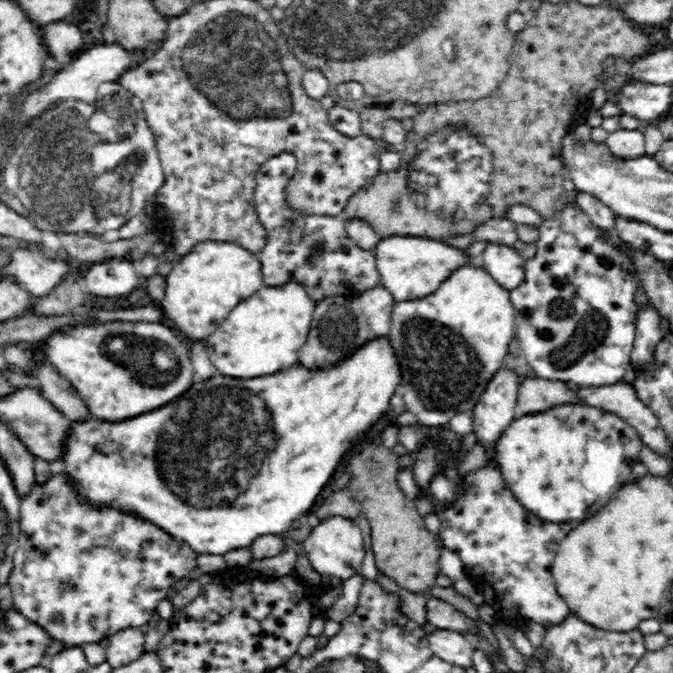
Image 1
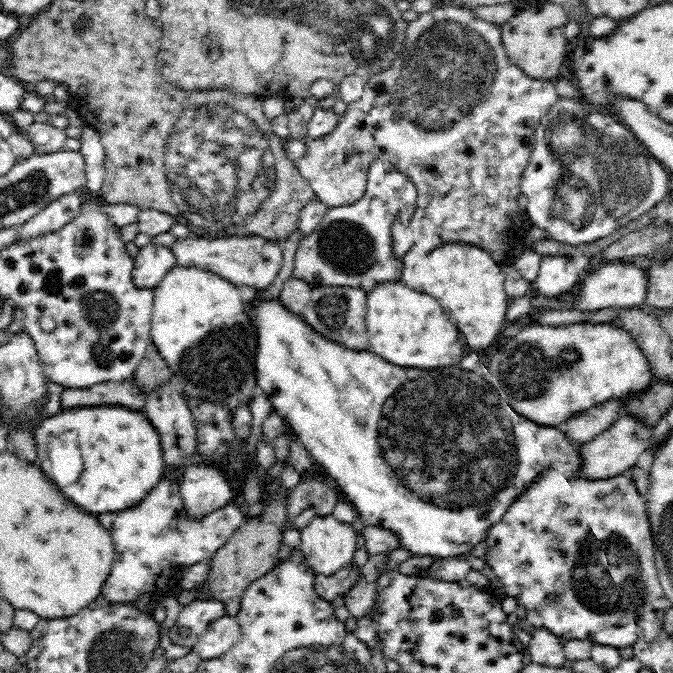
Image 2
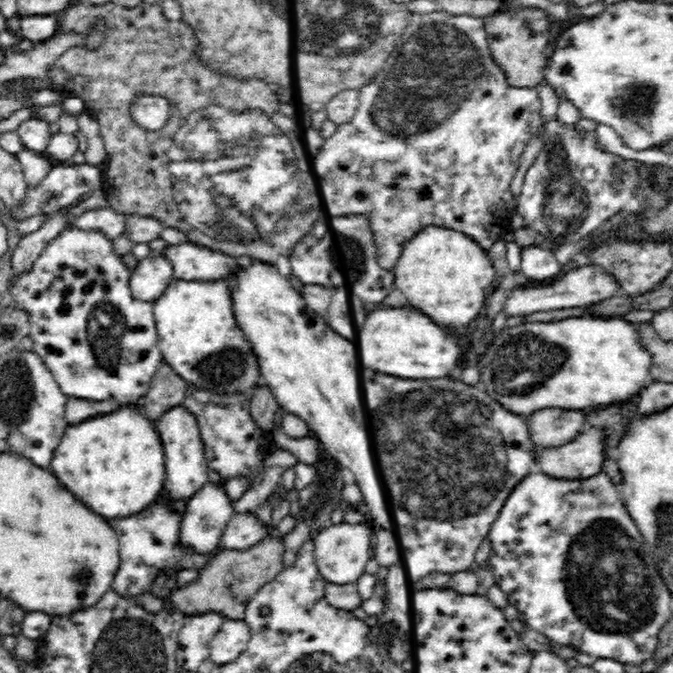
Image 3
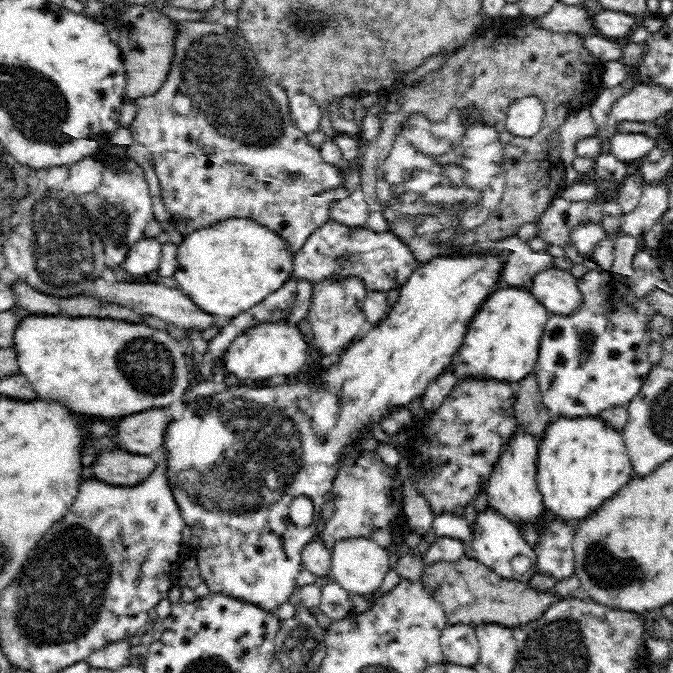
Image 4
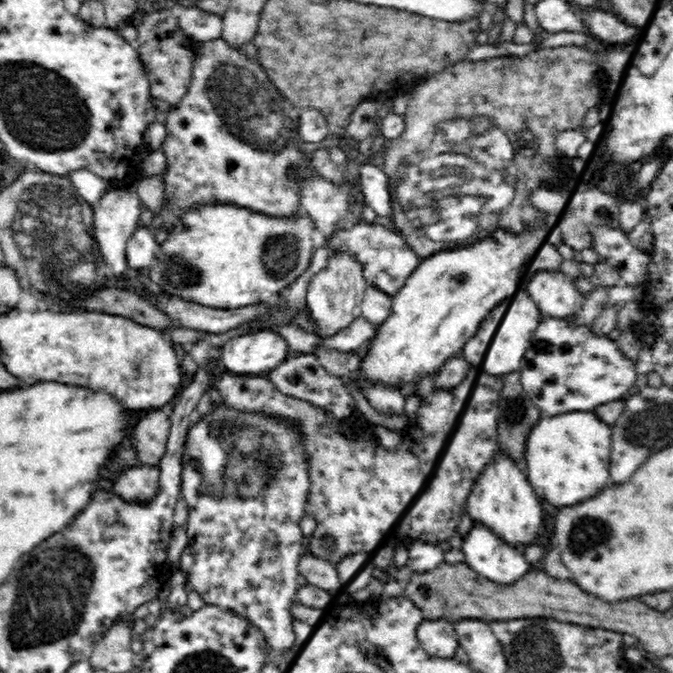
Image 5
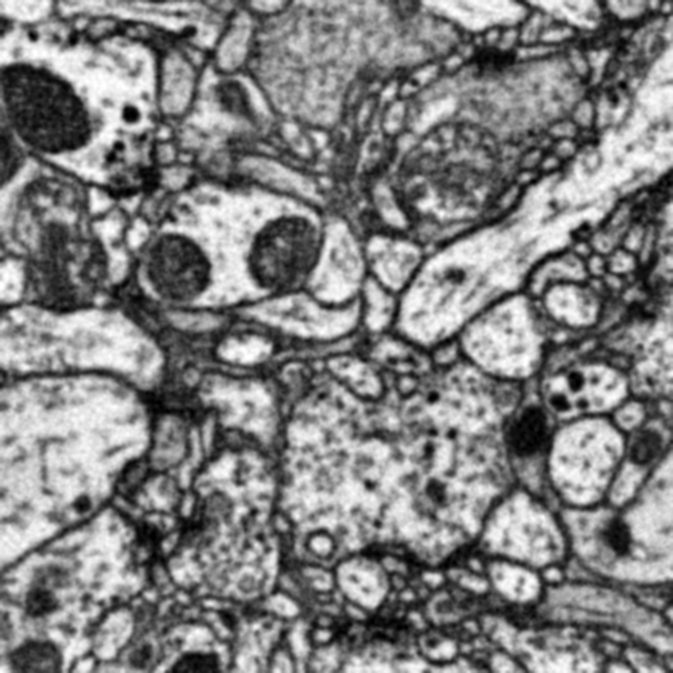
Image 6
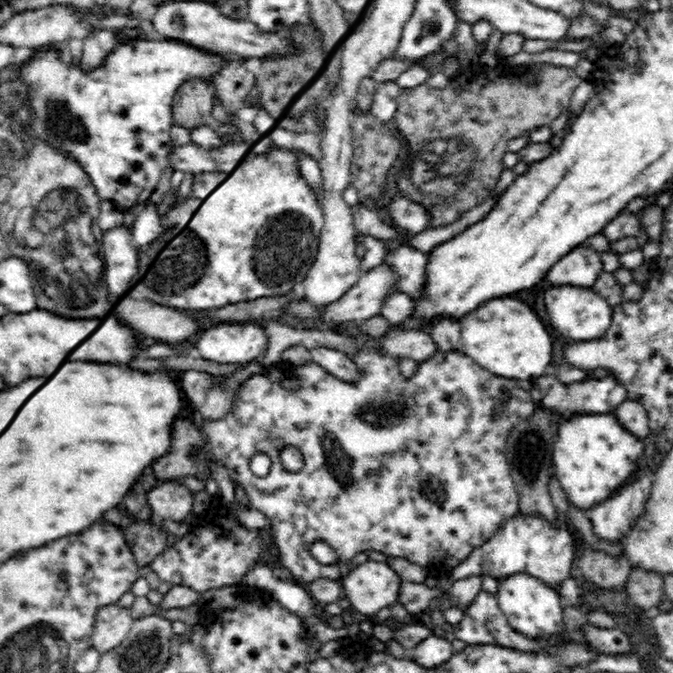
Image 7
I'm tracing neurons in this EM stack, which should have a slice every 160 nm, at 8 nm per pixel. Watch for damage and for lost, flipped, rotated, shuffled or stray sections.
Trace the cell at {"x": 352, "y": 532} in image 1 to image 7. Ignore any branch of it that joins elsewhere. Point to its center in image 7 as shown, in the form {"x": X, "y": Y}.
{"x": 373, "y": 586}

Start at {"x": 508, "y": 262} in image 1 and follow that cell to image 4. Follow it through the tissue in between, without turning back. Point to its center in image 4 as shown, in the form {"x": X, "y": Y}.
{"x": 559, "y": 291}

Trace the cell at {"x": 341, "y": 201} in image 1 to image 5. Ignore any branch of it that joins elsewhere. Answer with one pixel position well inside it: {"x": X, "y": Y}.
{"x": 231, "y": 139}

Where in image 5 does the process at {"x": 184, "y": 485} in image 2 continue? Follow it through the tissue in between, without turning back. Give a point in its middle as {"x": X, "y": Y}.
{"x": 488, "y": 555}

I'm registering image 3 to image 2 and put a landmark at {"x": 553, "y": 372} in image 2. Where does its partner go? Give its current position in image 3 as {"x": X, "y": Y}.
{"x": 541, "y": 366}

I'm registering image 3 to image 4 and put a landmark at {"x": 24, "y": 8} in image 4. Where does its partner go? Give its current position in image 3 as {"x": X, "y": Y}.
{"x": 635, "y": 11}

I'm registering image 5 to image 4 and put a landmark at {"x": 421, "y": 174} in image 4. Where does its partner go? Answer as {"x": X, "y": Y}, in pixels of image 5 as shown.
{"x": 436, "y": 179}

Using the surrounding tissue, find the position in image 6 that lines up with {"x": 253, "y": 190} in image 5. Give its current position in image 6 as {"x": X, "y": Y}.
{"x": 249, "y": 187}

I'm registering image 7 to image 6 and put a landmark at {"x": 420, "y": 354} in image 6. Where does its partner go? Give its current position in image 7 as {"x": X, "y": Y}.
{"x": 416, "y": 351}

